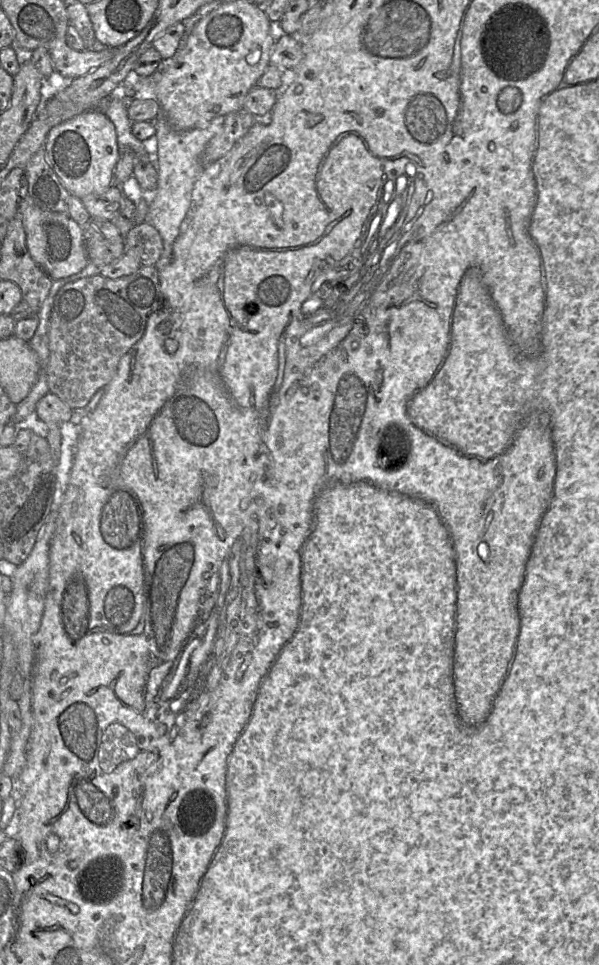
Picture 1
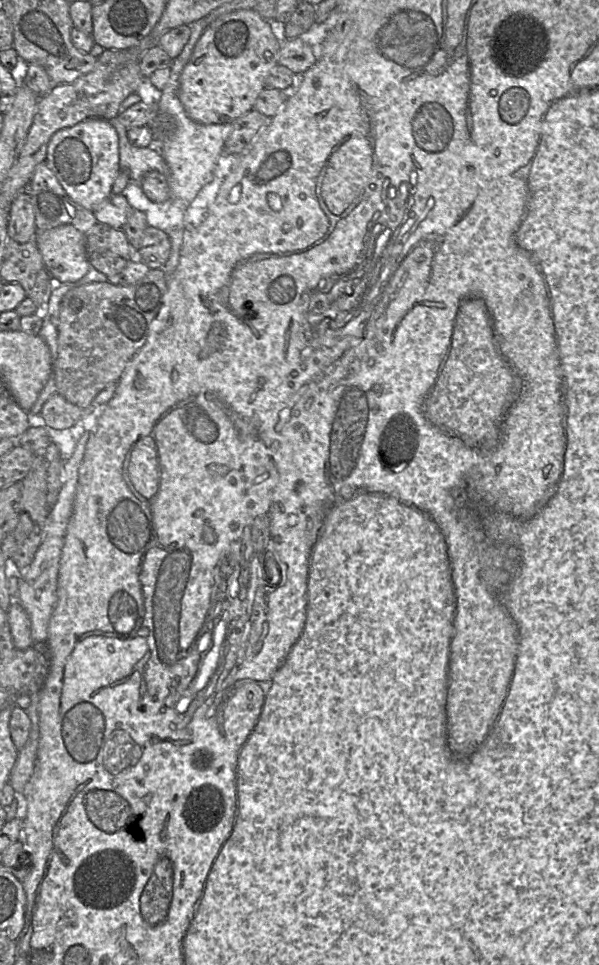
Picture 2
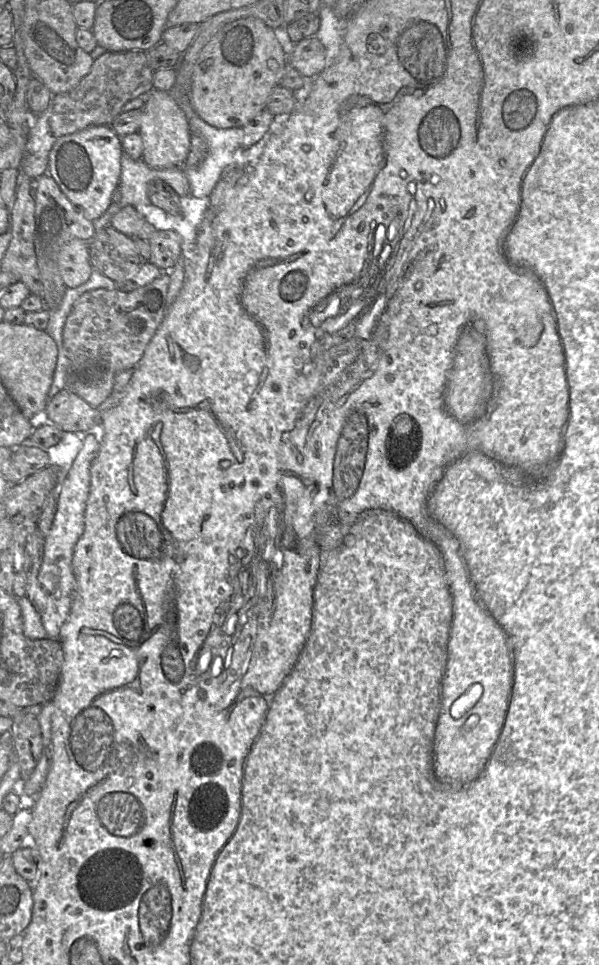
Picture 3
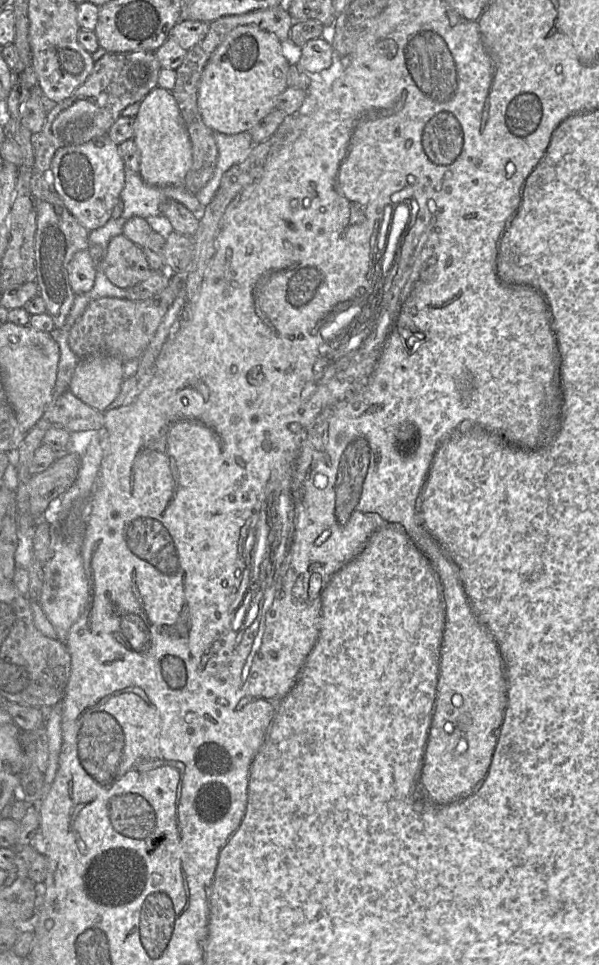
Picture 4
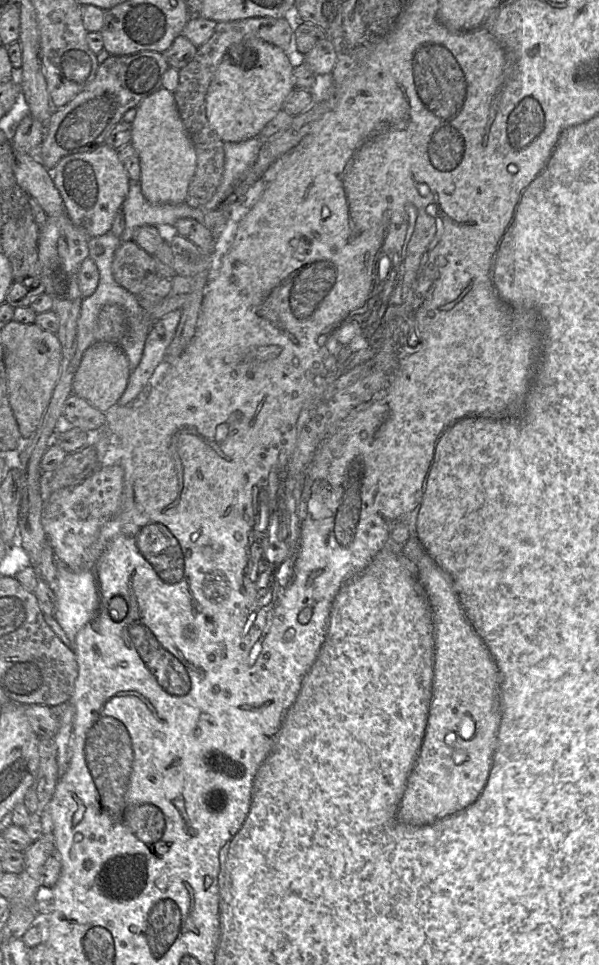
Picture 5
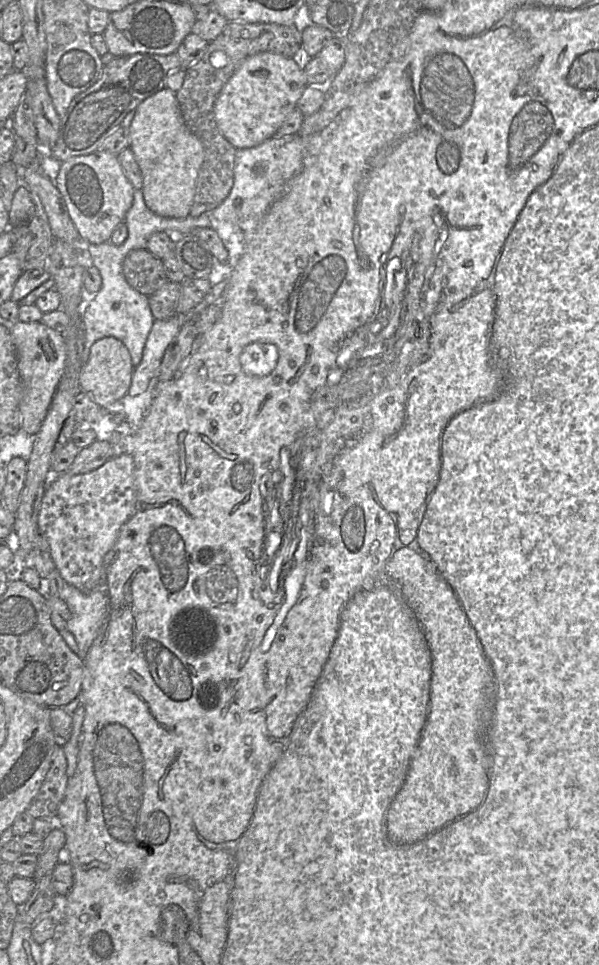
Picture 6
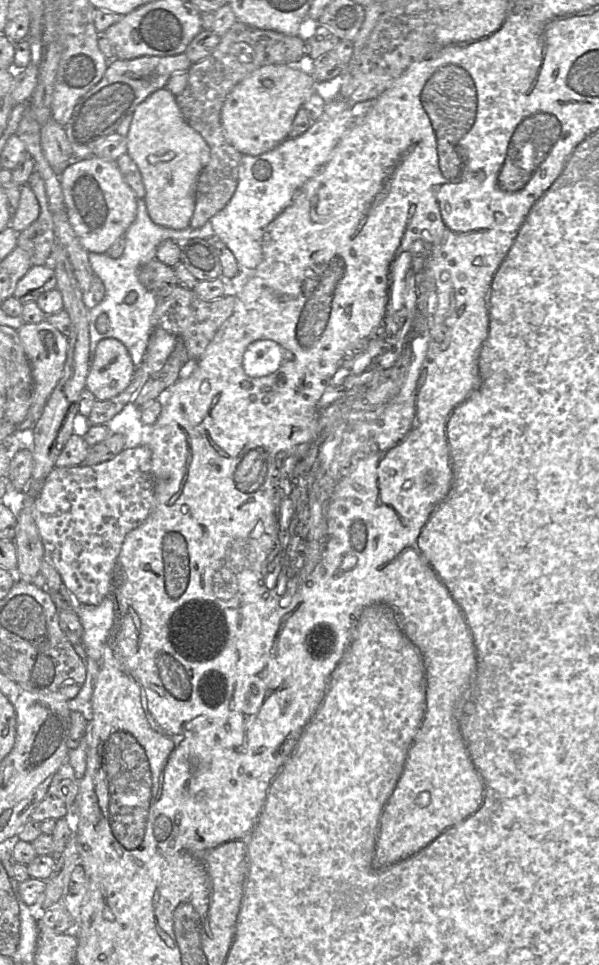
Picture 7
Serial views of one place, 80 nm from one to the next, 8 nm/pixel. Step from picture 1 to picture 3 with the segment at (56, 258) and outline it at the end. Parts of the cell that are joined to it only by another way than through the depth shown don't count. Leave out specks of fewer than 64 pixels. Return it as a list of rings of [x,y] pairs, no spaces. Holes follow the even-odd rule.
[[[72,239],[63,245],[58,254],[58,266],[67,288],[76,288],[87,282],[93,270],[88,242]]]

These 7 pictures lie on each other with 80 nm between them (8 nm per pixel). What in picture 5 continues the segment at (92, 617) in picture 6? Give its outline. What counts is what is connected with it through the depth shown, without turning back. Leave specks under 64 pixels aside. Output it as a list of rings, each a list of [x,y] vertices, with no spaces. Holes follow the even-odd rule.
[[[59,561],[57,566],[57,581],[52,589],[56,597],[56,611],[53,617],[74,646],[77,632],[97,610],[96,581],[88,568],[74,572]]]

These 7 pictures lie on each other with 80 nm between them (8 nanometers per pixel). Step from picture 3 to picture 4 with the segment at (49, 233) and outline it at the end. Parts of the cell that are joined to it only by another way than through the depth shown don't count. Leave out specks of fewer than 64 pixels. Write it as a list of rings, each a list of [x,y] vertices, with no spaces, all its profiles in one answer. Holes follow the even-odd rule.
[[[55,191],[52,195],[43,197],[42,200],[35,200],[35,209],[37,218],[35,233],[36,282],[39,294],[46,304],[46,313],[52,317],[56,328],[62,328],[76,295],[70,285],[68,266],[77,252],[88,249],[90,231],[77,222]]]

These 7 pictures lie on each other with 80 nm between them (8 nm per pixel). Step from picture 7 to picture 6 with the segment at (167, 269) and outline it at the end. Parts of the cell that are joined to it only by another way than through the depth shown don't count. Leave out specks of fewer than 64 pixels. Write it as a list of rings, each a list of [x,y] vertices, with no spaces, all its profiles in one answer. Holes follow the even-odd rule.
[[[146,249],[131,250],[122,262],[122,272],[127,283],[146,296],[168,281],[162,260]]]

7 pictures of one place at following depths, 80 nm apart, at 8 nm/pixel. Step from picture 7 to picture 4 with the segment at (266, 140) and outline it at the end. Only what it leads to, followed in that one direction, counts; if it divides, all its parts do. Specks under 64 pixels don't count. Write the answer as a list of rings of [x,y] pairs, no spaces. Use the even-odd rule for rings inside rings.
[[[255,25],[234,28],[215,49],[201,75],[197,105],[203,122],[222,134],[248,132],[275,108],[278,96],[288,87],[289,68],[274,34]]]

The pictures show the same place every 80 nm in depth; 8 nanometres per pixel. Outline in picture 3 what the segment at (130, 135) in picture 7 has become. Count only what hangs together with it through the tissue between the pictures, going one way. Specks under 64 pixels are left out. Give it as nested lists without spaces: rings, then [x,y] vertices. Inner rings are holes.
[[[151,89],[141,110],[141,123],[138,130],[143,142],[141,159],[155,169],[181,168],[190,151],[190,130],[185,114],[172,94]]]

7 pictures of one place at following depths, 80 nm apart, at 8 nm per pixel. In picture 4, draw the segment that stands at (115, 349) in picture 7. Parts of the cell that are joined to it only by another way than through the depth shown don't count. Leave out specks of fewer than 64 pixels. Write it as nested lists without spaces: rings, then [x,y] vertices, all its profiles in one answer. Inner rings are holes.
[[[94,355],[79,360],[69,390],[82,402],[105,412],[118,396],[122,383],[124,361],[111,355]]]

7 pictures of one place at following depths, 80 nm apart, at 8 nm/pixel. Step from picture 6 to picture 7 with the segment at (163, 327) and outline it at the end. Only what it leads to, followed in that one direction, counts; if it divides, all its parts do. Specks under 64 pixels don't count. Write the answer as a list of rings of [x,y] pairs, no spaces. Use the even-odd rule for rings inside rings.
[[[156,327],[149,339],[146,353],[140,366],[148,375],[159,371],[173,351],[178,338],[161,327]]]

